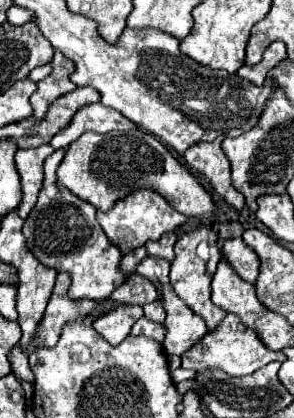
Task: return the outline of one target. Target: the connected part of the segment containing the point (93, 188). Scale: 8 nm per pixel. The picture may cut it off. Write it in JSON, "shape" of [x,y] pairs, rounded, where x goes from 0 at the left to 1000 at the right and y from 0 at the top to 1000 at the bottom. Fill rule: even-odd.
{"shape":[[[446,309],[439,318],[384,313],[357,323],[289,318],[228,352],[194,404],[194,433],[262,471],[323,490],[337,505],[371,505],[405,476],[425,476],[473,452],[514,452],[554,467],[595,505],[636,519],[724,524],[731,510],[724,481],[684,433],[663,428],[527,323],[480,309]]]}

